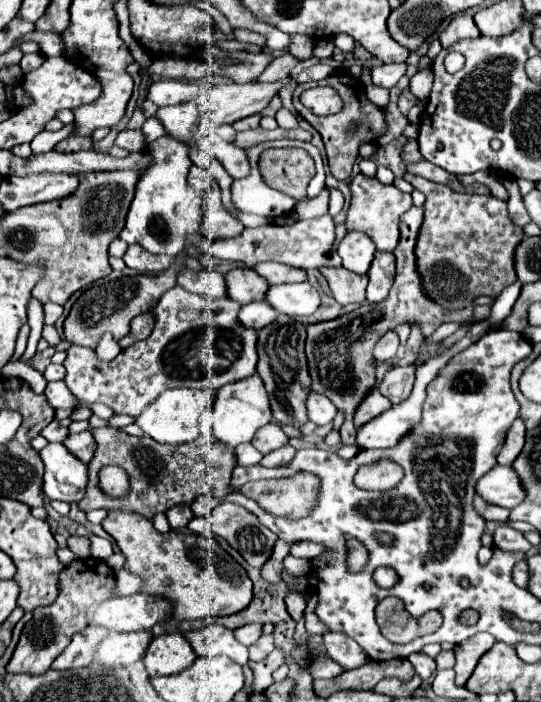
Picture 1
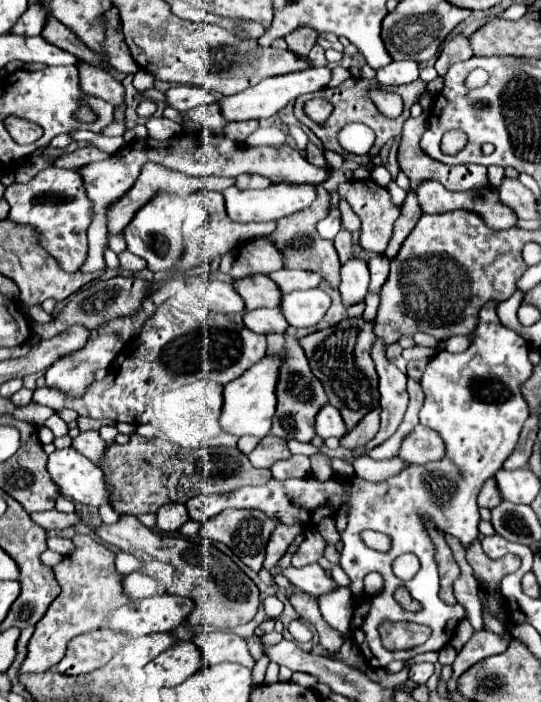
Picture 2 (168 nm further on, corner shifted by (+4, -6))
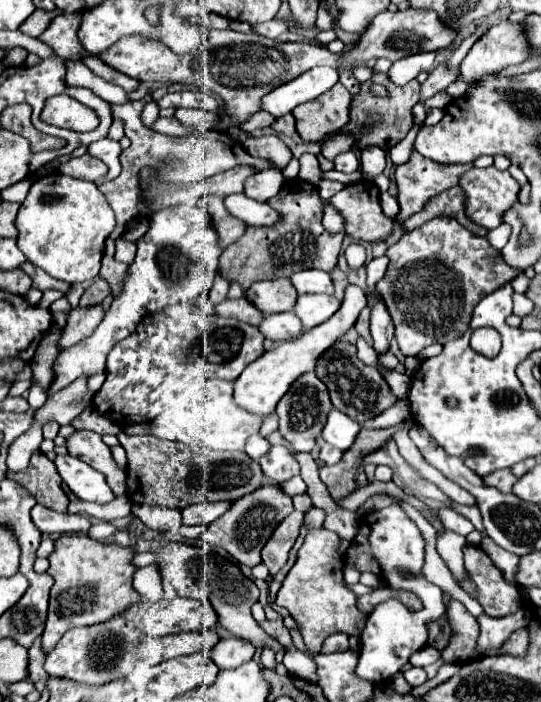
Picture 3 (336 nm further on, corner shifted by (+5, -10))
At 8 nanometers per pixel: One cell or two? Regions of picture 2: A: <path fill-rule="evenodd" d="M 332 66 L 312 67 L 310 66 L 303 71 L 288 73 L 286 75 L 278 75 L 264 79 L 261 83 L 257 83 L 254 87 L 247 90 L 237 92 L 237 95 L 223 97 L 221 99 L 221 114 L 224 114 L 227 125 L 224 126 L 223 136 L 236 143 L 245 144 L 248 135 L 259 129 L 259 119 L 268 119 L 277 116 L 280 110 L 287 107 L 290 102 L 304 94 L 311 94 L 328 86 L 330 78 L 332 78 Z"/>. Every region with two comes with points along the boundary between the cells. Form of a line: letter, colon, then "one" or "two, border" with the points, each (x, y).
A: two, border (257, 120), (248, 119), (227, 122)

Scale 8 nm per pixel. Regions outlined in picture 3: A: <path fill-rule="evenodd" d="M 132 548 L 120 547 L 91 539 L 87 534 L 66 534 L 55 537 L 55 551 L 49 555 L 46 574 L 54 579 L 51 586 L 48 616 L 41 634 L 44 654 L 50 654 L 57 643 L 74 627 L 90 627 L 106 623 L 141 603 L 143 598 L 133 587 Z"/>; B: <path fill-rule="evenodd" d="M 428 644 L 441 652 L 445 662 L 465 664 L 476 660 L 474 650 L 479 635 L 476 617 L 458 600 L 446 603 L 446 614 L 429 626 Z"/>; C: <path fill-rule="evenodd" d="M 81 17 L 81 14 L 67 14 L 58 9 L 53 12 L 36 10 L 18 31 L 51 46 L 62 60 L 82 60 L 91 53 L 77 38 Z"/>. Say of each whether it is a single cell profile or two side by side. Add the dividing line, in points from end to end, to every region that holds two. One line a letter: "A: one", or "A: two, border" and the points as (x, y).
A: one
B: two, border (445, 614), (450, 632), (448, 643), (442, 651)
C: two, border (60, 13), (50, 21), (38, 37)

